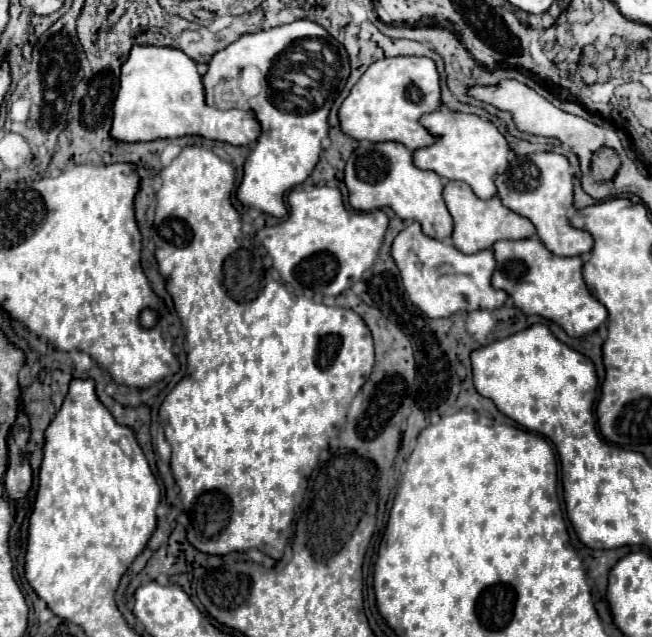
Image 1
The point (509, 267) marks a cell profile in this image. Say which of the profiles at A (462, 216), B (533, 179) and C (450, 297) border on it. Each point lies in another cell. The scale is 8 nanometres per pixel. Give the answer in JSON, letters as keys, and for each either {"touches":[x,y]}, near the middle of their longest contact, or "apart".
{"A":{"touches":[512,239]},"B":{"touches":[553,252]},"C":{"touches":[492,276]}}

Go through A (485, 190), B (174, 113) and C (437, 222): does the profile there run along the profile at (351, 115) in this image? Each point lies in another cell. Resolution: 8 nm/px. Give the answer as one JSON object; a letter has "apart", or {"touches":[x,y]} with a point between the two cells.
{"A":{"touches":[428,129]},"B":"apart","C":{"touches":[388,140]}}

